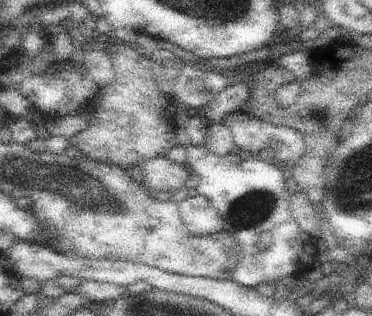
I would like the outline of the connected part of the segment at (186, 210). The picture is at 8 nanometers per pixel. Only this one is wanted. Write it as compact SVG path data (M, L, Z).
M202 194L186 197L178 203L178 209L183 224L194 235L212 235L223 229L221 215Z

